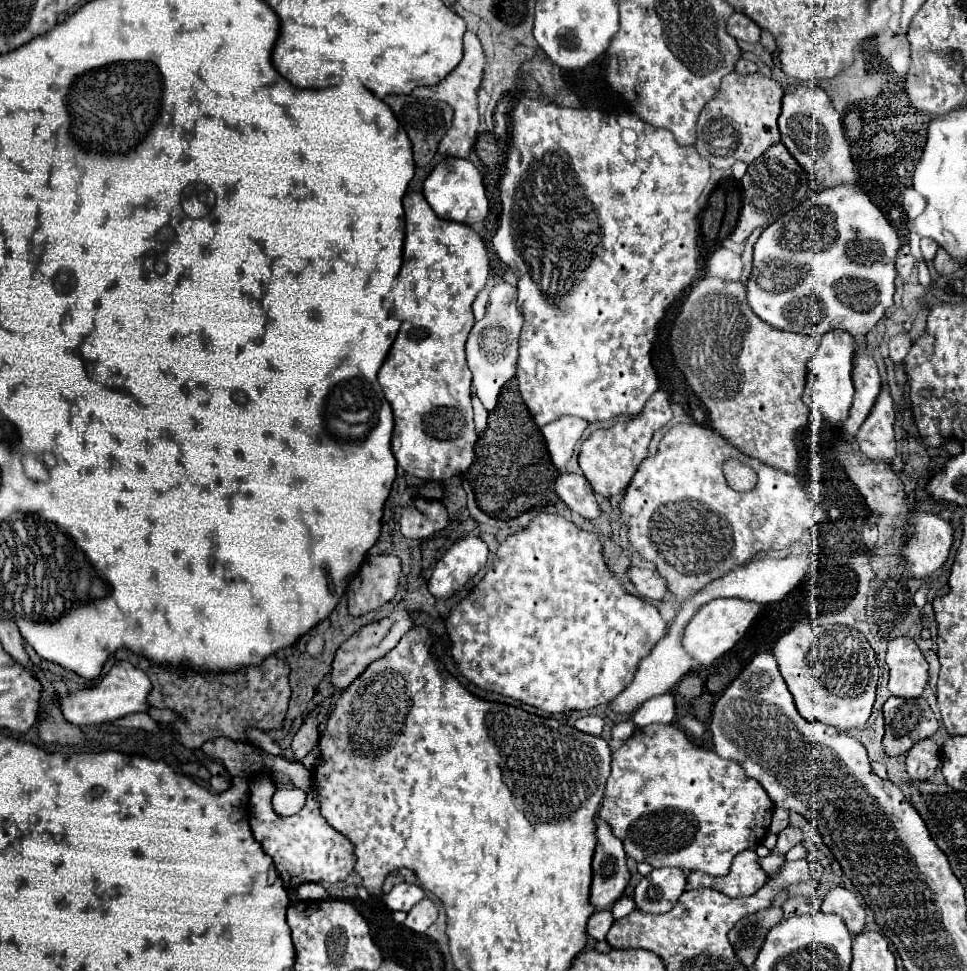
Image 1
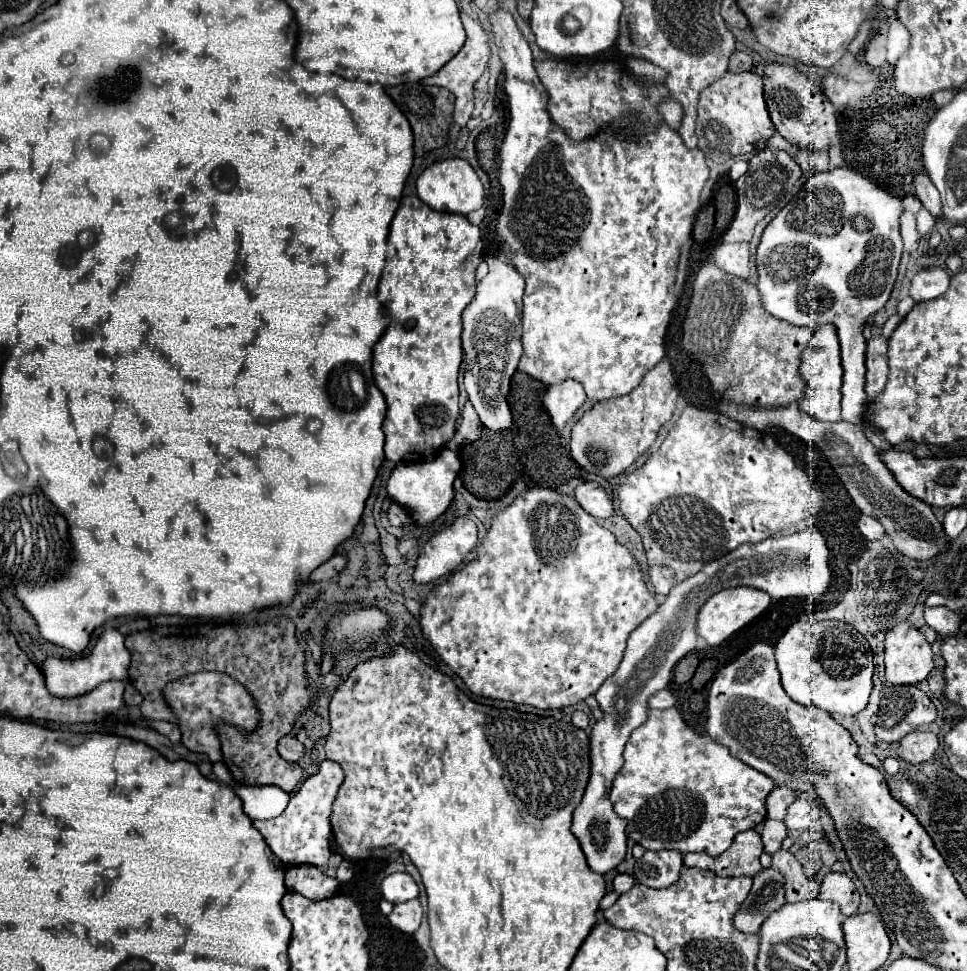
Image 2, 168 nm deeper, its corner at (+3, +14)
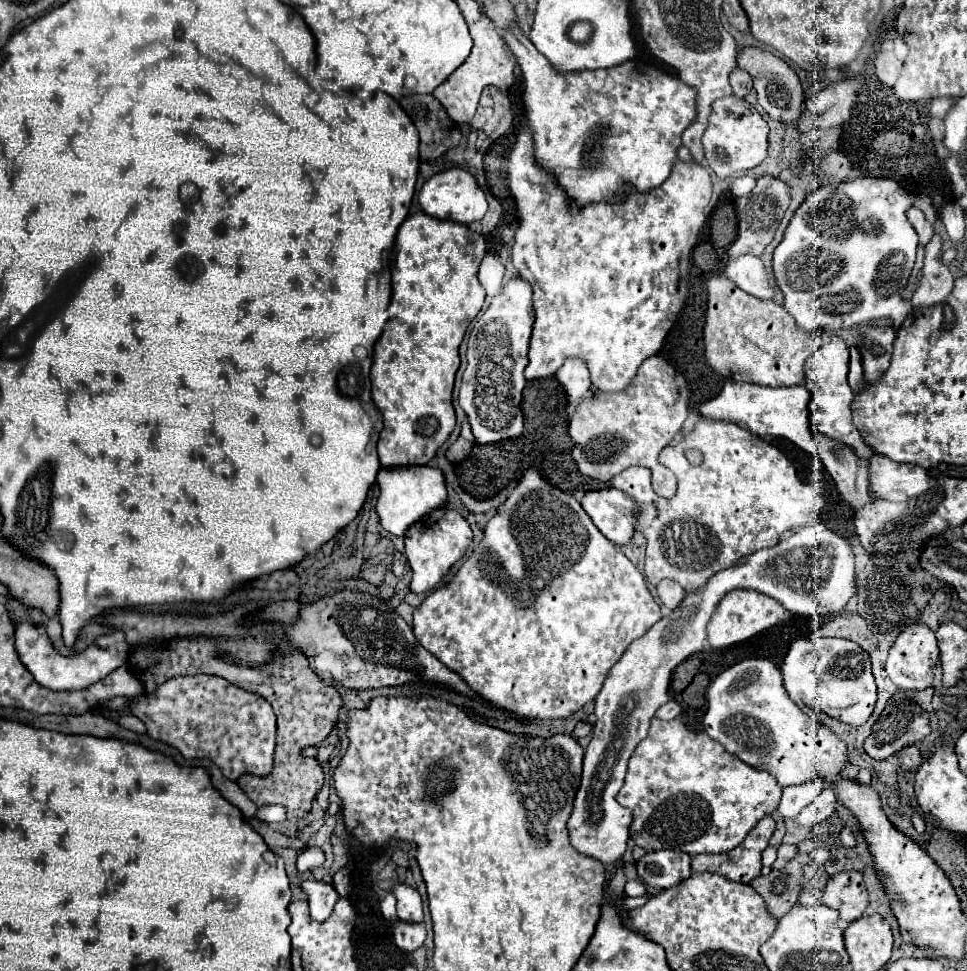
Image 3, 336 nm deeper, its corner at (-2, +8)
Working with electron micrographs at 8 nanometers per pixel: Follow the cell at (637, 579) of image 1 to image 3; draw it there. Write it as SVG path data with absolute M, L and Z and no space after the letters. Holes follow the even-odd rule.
M663 579L659 585L657 585L657 595L661 599L663 605L667 605L669 609L675 609L683 597L685 597L685 591L683 587L679 587L679 583L675 583L673 579Z

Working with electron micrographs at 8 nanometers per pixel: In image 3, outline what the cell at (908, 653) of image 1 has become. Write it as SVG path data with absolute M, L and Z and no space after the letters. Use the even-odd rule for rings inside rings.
M911 625L907 627L891 645L889 649L889 657L887 657L887 665L885 671L889 675L889 679L901 687L901 689L911 689L911 691L921 691L933 685L935 679L935 667L939 661L939 649L937 649L937 639L935 633L927 627L927 625Z

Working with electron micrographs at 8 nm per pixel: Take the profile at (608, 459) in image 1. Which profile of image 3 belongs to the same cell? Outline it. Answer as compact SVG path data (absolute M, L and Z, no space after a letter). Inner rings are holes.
M649 357L625 391L595 393L593 399L577 405L569 423L569 435L575 443L571 455L583 475L599 481L609 481L631 465L648 467L654 474L654 491L669 499L676 493L677 480L669 469L659 464L658 456L687 419L687 407L689 389L685 377L665 357Z

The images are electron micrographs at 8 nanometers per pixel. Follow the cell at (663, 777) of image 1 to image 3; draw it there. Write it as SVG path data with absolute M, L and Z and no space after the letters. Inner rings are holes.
M657 717L651 719L649 735L633 751L625 785L617 795L619 805L633 811L631 839L635 845L645 851L675 849L689 855L725 853L735 849L763 817L777 809L779 799L781 787L771 773L743 763L735 755L727 753L707 733L693 733L679 719L661 721Z

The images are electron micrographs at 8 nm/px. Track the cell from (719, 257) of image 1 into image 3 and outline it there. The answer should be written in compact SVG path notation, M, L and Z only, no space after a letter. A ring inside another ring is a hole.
M741 255L739 259L729 259L723 273L743 291L755 295L759 299L771 299L773 289L769 285L765 267L759 257Z

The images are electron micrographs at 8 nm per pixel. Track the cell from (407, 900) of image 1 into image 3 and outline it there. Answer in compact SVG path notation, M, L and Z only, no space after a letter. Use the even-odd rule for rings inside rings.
M395 883L391 893L397 897L397 915L401 921L423 921L421 895L415 887L405 883Z

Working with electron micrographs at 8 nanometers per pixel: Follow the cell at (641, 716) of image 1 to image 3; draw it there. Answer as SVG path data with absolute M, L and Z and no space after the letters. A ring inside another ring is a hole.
M667 701L663 707L657 709L655 715L659 719L675 719L675 717L679 717L679 713L681 713L681 707L675 701Z

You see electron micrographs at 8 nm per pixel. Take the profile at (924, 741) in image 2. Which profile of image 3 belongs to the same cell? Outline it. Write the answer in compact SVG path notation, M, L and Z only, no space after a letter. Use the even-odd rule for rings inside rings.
M909 745L909 747L901 749L897 753L897 757L899 757L899 763L901 763L903 771L917 771L921 767L921 763L923 763L921 751L915 745Z

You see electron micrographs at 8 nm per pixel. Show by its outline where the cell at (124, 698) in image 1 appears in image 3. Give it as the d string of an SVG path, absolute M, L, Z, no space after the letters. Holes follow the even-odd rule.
M27 619L17 625L15 639L17 639L15 641L17 653L23 659L25 667L31 671L31 675L43 687L47 687L51 691L79 691L79 689L85 689L85 687L97 683L99 679L105 679L107 675L111 675L111 671L125 665L127 655L129 655L129 643L127 643L123 631L103 635L103 637L95 639L85 651L75 653L71 657L63 657L61 653L55 653L55 649L51 647L51 641L45 635L45 629L37 627L37 625L31 625Z

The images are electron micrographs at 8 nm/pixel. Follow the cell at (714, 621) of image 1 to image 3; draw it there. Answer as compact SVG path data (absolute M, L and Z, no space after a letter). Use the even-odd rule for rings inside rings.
M737 589L737 591L727 593L719 601L719 605L717 605L717 609L715 609L715 613L707 625L707 637L709 637L709 643L713 649L723 649L723 647L741 643L741 641L745 641L745 639L749 639L749 637L753 637L753 635L769 629L769 627L783 625L789 617L791 617L791 613L781 603L777 603L775 599L771 599L759 591Z

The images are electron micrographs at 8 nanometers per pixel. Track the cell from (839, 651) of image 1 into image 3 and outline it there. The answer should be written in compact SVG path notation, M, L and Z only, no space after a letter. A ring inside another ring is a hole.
M801 637L789 647L781 665L787 695L815 711L823 711L833 719L849 725L863 725L875 707L877 685L871 673L869 653L857 643L841 637Z

